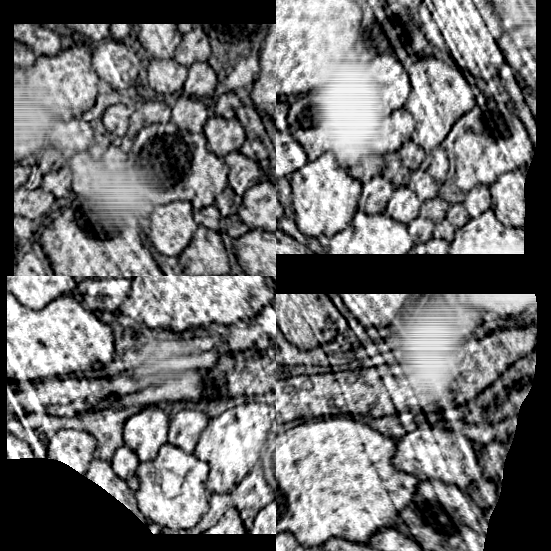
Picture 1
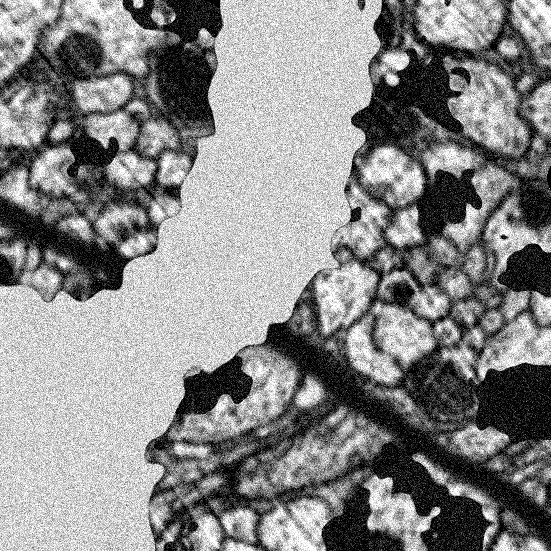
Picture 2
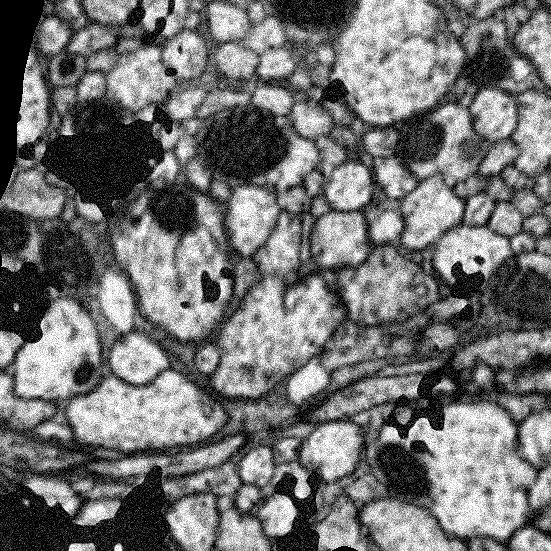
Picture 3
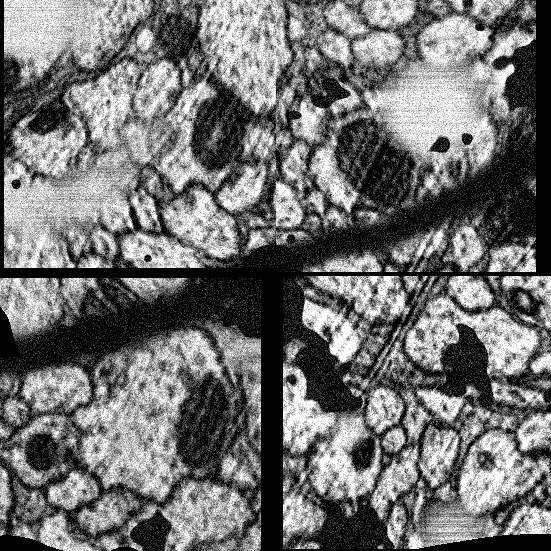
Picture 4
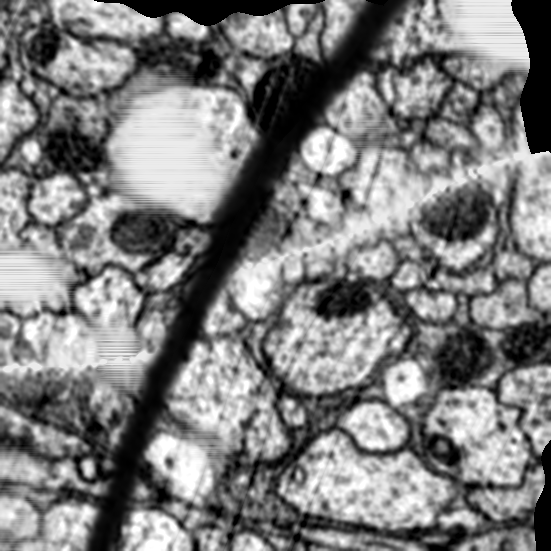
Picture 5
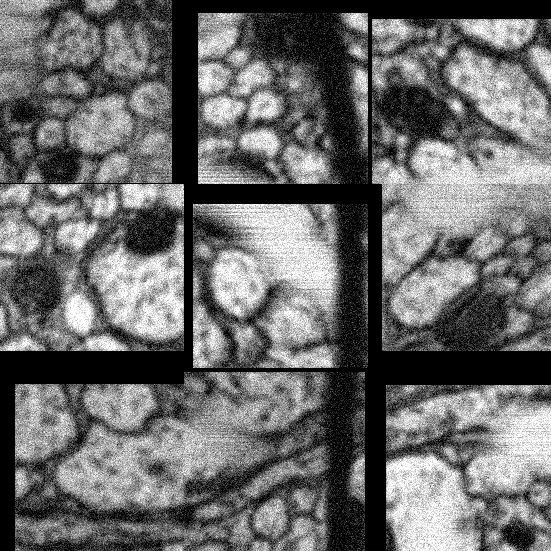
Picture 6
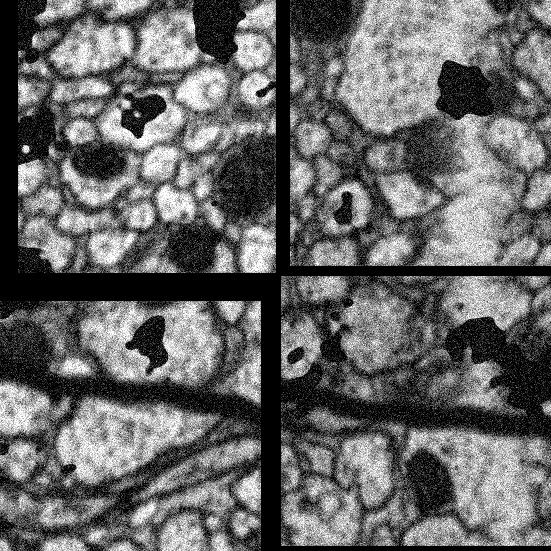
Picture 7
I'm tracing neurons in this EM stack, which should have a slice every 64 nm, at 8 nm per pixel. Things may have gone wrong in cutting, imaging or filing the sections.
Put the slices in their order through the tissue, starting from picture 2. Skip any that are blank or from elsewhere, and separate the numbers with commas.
2, 1, 6, 7, 3, 5, 4

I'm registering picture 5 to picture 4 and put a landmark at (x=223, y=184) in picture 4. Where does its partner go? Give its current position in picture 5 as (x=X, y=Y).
(x=147, y=266)

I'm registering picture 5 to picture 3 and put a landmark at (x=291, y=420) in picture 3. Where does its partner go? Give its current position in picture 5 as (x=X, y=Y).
(x=202, y=503)

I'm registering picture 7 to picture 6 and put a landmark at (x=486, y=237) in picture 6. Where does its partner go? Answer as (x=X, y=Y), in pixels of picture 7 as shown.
(x=548, y=256)

